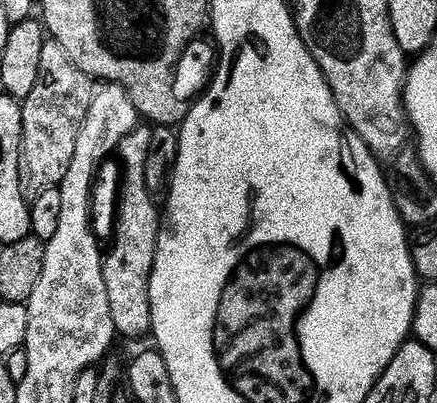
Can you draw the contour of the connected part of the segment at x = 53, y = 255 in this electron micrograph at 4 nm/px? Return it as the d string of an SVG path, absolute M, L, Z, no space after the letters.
M116 83L101 86L93 94L92 104L86 113L86 121L82 125L82 133L78 137L78 149L74 149L74 161L70 161L70 173L58 188L62 197L62 213L58 217L58 233L47 240L44 248L44 268L42 277L38 277L38 285L34 285L34 293L27 301L29 313L29 331L24 347L28 352L28 372L20 383L70 383L75 385L83 371L95 368L96 362L112 347L112 338L118 332L110 313L110 297L106 293L106 277L102 250L92 240L92 187L88 182L96 175L100 162L112 155L119 148L119 141L108 141L108 129L118 131L118 127L126 127L126 134L141 126L142 116L134 109L134 101Z

